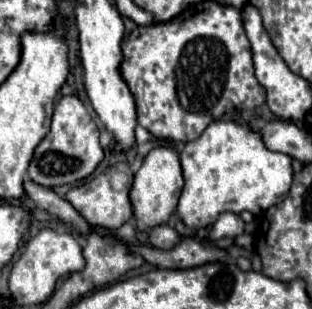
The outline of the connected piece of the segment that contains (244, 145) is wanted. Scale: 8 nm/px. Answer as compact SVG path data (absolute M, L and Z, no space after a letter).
M233 120L211 122L197 140L191 140L183 146L183 150L179 152L179 160L183 168L185 186L177 204L177 214L187 228L207 228L223 212L241 214L243 210L249 210L251 214L261 214L269 206L279 204L279 200L283 200L283 196L287 196L291 188L291 158L287 154L267 150L257 132L249 130L247 124L239 124Z

